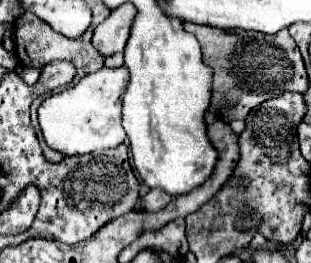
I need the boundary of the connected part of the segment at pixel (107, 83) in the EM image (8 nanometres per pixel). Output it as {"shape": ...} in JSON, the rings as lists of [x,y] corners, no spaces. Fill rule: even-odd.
{"shape":[[[102,67],[96,73],[82,77],[74,87],[50,95],[40,105],[40,129],[46,143],[64,155],[84,155],[124,143],[122,127],[122,95],[128,87],[126,67]]]}

